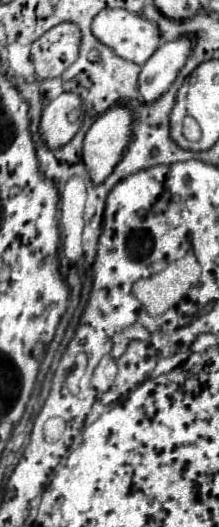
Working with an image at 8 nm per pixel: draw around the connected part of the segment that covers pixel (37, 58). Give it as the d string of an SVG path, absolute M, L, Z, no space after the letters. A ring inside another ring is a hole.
M63 22L37 38L31 44L31 60L35 64L37 78L59 78L77 60L79 44L81 32L75 24L69 22Z

